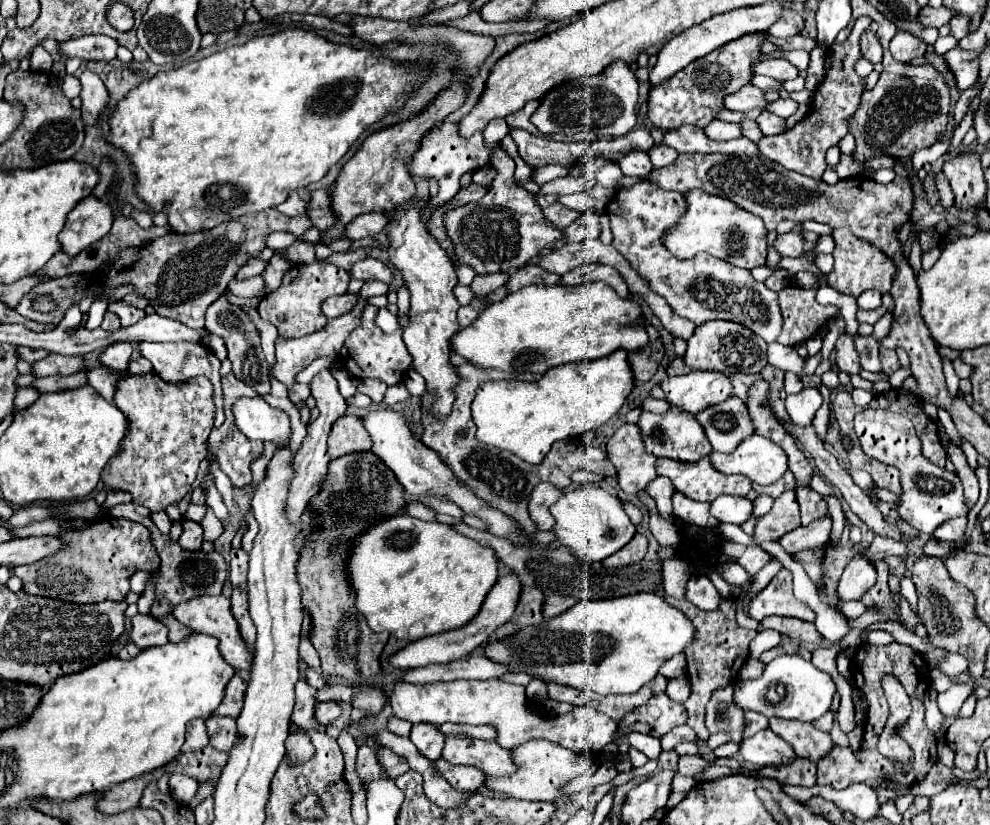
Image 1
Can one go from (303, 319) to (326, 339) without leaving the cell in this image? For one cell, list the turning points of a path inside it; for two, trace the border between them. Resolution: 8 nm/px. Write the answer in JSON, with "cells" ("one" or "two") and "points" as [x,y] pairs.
{"cells":"two","points":[[278,337],[283,337],[286,339],[295,339],[310,336],[311,334],[314,334],[315,332],[320,332],[323,328],[325,328],[328,319]]}

